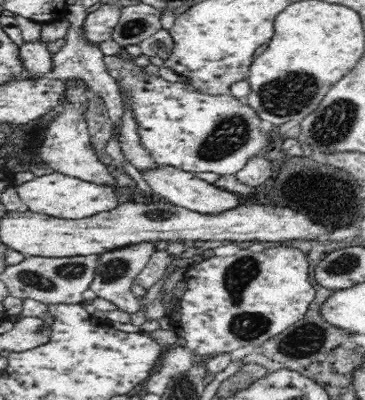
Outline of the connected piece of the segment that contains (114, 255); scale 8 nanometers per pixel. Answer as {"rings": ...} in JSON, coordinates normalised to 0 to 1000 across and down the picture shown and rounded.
{"rings":[[[384,605],[356,615],[312,623],[279,635],[271,635],[260,688],[247,725],[255,725],[268,743],[299,750],[318,770],[362,785],[384,775],[384,753],[378,743],[362,733],[362,708],[375,685],[389,680],[400,665],[411,640],[427,630],[427,605]]]}

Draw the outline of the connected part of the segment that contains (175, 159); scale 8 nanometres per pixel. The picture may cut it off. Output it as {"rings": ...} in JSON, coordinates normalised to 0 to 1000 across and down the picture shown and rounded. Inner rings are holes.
{"rings":[[[323,138],[282,145],[293,183],[321,205],[337,250],[348,250],[378,315],[378,343],[389,365],[430,415],[466,413],[540,438],[586,430],[595,438],[644,438],[674,415],[685,395],[707,393],[742,358],[748,338],[718,330],[718,298],[707,283],[636,235],[553,233],[537,228],[521,208],[466,205],[425,185],[405,185],[395,168],[367,158],[364,140],[323,143]]]}

